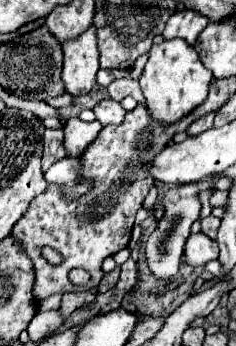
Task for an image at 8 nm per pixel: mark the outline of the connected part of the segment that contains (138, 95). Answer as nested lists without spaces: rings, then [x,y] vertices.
[[[119,78],[119,80],[113,80],[109,86],[107,86],[107,90],[109,90],[109,96],[113,98],[113,100],[123,100],[125,96],[133,96],[139,104],[143,104],[143,100],[145,100],[145,96],[143,96],[143,92],[141,92],[141,88],[139,88],[139,82],[137,80],[131,80],[131,78]]]

